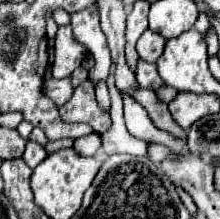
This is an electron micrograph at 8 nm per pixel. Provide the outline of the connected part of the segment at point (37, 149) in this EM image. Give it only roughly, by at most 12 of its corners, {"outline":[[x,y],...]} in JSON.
{"outline":[[29,140],[23,152],[31,168],[47,158],[41,144]]}

